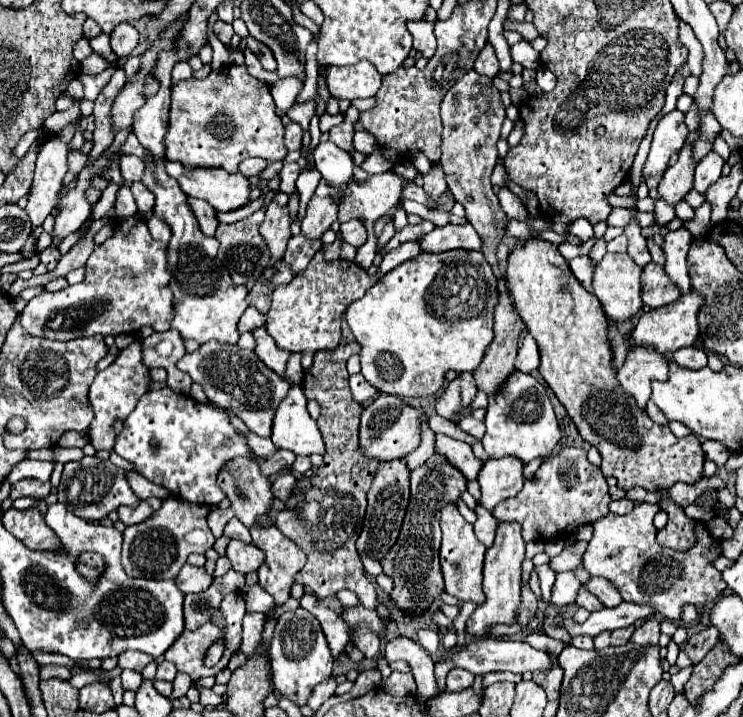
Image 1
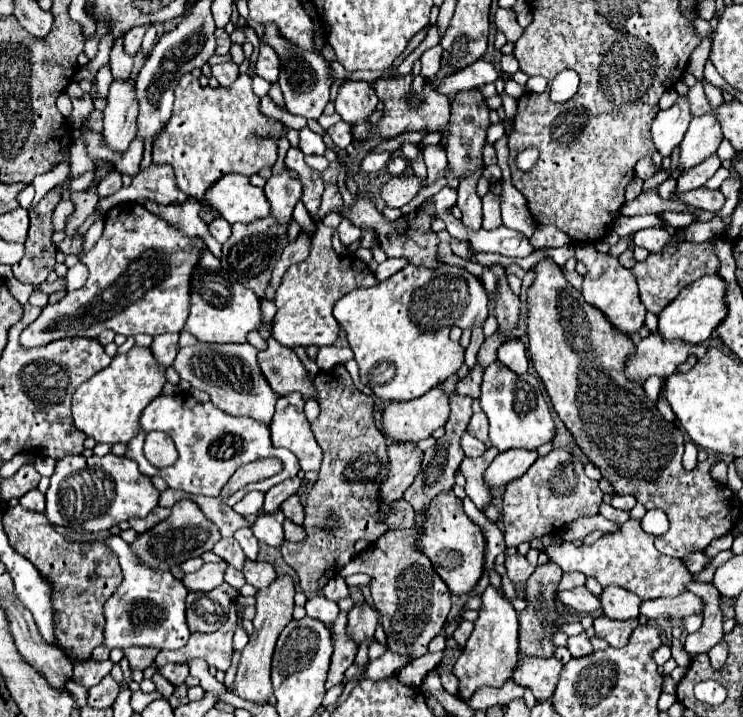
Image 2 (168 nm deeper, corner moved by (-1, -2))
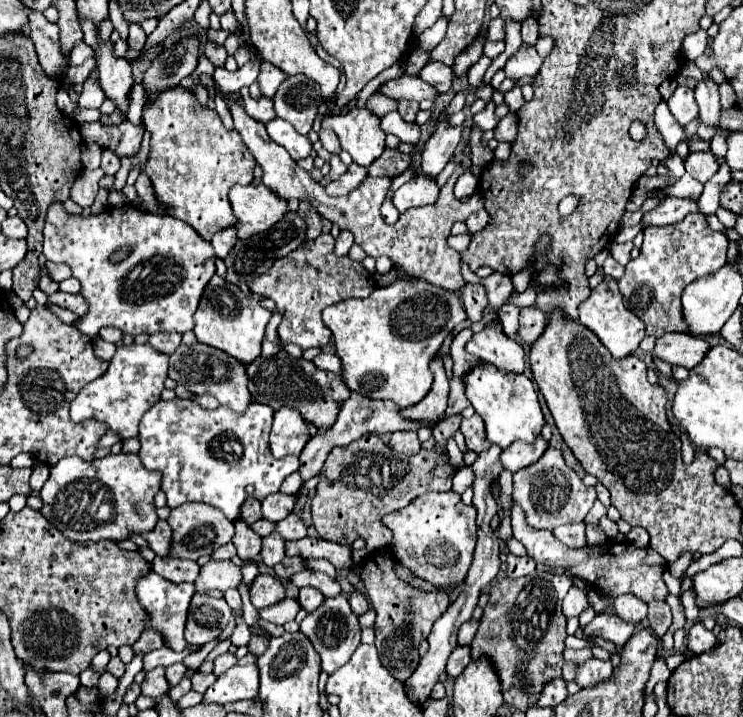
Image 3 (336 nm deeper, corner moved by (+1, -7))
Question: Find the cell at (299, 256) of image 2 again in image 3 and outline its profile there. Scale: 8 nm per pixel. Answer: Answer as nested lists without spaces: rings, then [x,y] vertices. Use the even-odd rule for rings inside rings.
[[[300,201],[298,213],[308,221],[308,235],[306,241],[314,241],[322,231],[322,215],[310,205],[310,201]]]

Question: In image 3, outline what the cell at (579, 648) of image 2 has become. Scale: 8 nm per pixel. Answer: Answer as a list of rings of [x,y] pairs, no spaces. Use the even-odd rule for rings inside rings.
[[[590,659],[586,663],[578,665],[576,671],[576,683],[582,687],[592,687],[598,685],[600,681],[608,681],[610,673],[608,673],[608,661],[600,661],[600,659]]]

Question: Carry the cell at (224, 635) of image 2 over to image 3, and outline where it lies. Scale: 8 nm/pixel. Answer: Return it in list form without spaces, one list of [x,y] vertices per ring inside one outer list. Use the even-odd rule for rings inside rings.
[[[224,653],[224,655],[220,655],[220,657],[216,657],[214,659],[214,675],[222,675],[226,669],[230,669],[232,665],[236,665],[236,655],[232,655],[232,653]]]

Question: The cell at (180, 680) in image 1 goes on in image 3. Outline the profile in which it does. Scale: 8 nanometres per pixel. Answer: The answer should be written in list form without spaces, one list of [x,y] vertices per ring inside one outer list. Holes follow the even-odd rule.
[[[199,671],[191,679],[192,689],[196,692],[204,694],[207,688],[209,688],[216,679],[217,677],[213,673],[204,674]]]

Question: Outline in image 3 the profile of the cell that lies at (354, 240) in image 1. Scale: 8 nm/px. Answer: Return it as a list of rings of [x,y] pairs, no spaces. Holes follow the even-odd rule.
[[[340,231],[340,237],[336,239],[336,249],[334,249],[334,253],[336,255],[348,255],[348,251],[350,251],[350,247],[354,245],[354,237],[352,237],[352,233],[350,231]]]

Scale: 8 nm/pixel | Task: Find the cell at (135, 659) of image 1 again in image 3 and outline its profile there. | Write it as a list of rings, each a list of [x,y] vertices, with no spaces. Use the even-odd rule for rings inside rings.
[[[148,629],[148,631],[144,631],[144,633],[140,635],[140,639],[138,639],[132,647],[134,647],[134,653],[138,653],[138,651],[148,653],[148,651],[152,651],[152,649],[160,649],[162,645],[164,645],[164,643],[162,643],[160,633]]]

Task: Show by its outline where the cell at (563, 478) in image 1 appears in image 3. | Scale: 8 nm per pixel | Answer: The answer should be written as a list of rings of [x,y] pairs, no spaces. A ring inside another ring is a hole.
[[[548,447],[542,459],[528,469],[514,473],[512,499],[524,509],[526,519],[536,529],[556,529],[564,523],[582,523],[596,501],[594,487],[586,487],[582,479],[564,463],[560,449]]]

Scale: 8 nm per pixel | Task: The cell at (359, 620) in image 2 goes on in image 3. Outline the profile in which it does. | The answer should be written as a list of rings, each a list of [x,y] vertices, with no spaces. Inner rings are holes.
[[[352,591],[352,595],[350,595],[350,605],[352,605],[352,611],[356,613],[356,615],[362,615],[366,609],[368,609],[368,601],[366,601],[366,597],[360,593],[360,591]]]

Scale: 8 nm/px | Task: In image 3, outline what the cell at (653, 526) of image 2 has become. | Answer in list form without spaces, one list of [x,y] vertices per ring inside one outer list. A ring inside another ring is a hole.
[[[632,527],[630,533],[626,535],[626,539],[636,547],[648,547],[648,531],[642,527]]]

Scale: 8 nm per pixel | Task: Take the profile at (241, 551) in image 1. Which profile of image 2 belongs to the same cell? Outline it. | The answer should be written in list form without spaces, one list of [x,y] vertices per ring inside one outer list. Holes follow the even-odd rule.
[[[246,558],[244,568],[242,568],[242,574],[244,574],[246,582],[252,584],[254,588],[258,588],[258,590],[264,588],[264,586],[268,586],[276,578],[276,572],[274,572],[272,564],[250,560],[250,558]]]

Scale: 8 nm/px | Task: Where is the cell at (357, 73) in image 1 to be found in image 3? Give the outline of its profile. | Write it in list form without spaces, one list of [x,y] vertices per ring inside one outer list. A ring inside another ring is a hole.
[[[350,109],[338,115],[328,115],[322,119],[322,127],[332,129],[340,139],[342,149],[362,167],[376,161],[386,147],[380,119],[372,111]]]

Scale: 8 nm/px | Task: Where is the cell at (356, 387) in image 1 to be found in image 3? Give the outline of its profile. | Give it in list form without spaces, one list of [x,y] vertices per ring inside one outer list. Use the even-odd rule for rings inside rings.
[[[320,353],[320,355],[316,355],[312,361],[314,361],[320,369],[328,369],[328,371],[340,375],[340,359],[338,359],[336,355],[332,355],[332,353]]]

